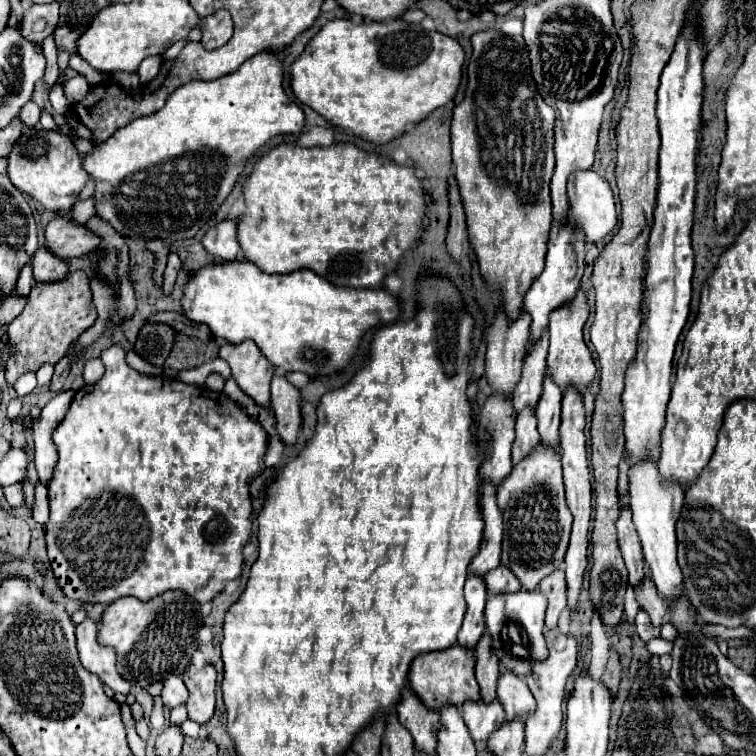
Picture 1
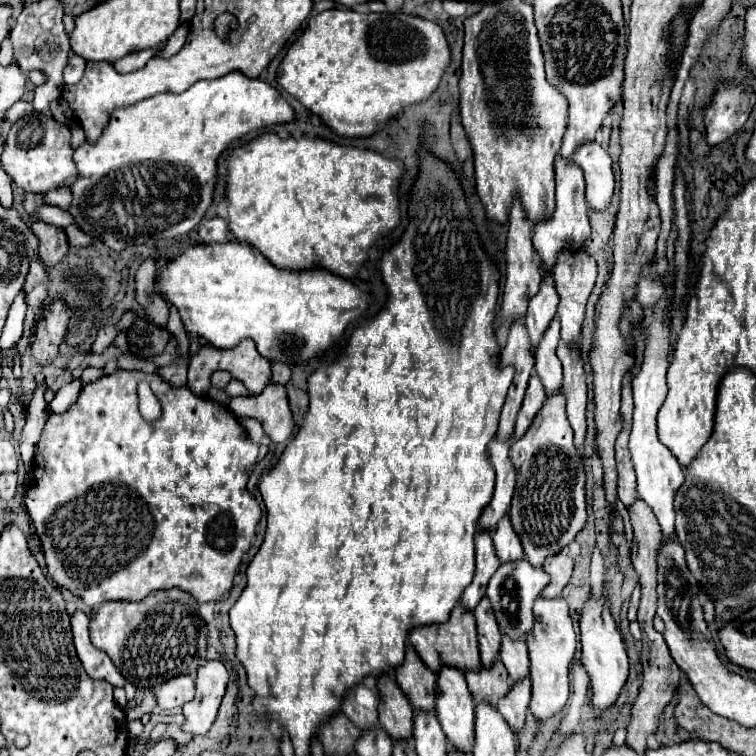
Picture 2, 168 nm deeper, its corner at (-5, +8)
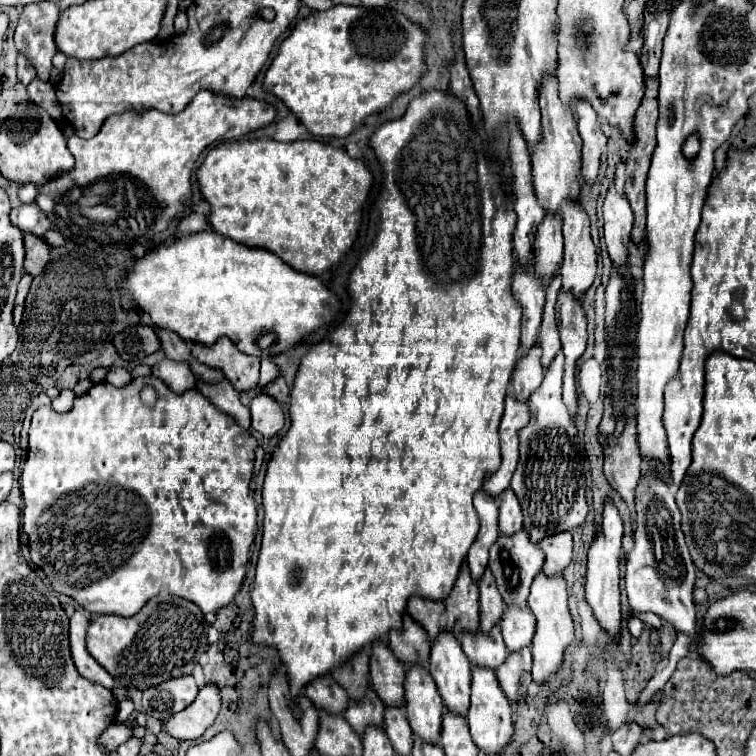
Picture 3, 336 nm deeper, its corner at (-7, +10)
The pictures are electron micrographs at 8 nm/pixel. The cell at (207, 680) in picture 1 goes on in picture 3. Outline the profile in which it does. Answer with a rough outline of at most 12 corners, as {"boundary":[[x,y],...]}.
{"boundary":[[219,688],[199,690],[197,700],[163,724],[177,740],[201,738],[219,714]]}

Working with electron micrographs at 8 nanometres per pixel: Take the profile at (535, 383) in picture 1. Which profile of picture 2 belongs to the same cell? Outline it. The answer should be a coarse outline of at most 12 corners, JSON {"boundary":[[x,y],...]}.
{"boundary":[[553,280],[529,302],[525,326],[533,354],[555,314]]}

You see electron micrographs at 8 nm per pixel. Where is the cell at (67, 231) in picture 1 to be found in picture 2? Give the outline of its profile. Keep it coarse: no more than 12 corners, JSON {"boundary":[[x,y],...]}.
{"boundary":[[37,220],[37,256],[55,266],[69,252],[63,228]]}

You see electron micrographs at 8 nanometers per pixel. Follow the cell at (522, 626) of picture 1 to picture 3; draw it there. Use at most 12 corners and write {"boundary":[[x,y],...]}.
{"boundary":[[525,528],[501,534],[489,568],[505,604],[527,604],[543,550]]}

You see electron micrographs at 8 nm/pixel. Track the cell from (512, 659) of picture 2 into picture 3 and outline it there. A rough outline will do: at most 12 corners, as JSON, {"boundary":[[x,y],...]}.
{"boundary":[[507,606],[501,632],[507,650],[529,646],[535,616],[529,606]]}

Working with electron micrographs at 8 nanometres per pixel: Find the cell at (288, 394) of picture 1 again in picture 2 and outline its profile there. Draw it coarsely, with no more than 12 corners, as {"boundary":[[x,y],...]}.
{"boundary":[[271,382],[259,396],[231,398],[237,416],[263,424],[273,442],[295,434],[283,384]]}

